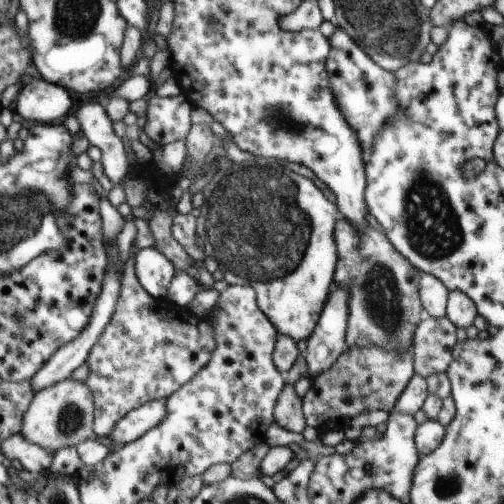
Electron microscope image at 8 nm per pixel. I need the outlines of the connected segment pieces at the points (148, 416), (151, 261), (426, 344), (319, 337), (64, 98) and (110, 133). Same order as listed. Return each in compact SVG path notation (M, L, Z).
M160 398L152 400L131 411L108 437L112 440L114 448L123 447L126 443L142 438L152 428L156 428L167 418L168 400Z
M154 247L140 249L136 252L134 264L139 283L144 285L153 297L166 298L170 284L178 274L175 265Z
M425 316L420 324L415 327L413 336L412 352L414 356L414 370L422 378L434 373L446 373L450 362L452 362L454 348L460 344L456 336L457 326L454 326L448 317L442 318Z
M334 283L318 324L307 340L305 359L311 383L338 360L340 353L346 352L349 348L346 344L348 298L348 290Z
M31 78L24 82L12 109L24 120L50 124L58 123L60 118L72 114L72 106L74 102L70 98L70 92L63 85Z
M98 102L78 105L74 115L90 145L100 148L106 176L114 185L121 184L129 174L128 158L122 139L112 129L113 122L108 118L105 106Z

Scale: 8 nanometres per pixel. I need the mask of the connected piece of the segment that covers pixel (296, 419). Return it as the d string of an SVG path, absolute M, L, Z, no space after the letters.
M284 385L274 407L273 419L276 424L285 430L304 432L307 424L303 414L302 401L298 394L296 394L294 385Z

